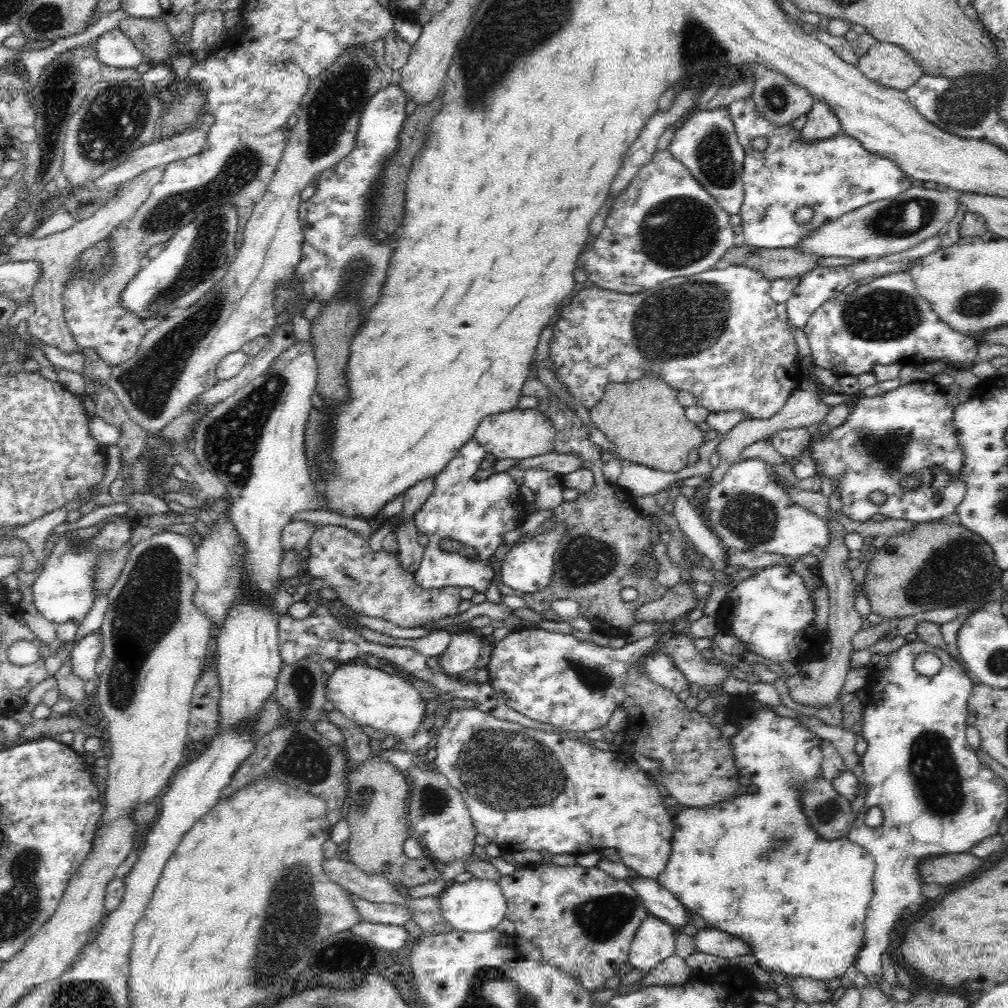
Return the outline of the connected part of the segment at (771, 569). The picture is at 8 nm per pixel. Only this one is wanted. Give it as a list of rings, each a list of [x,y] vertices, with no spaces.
[[[791,565],[769,566],[756,575],[746,578],[727,593],[726,603],[730,608],[732,618],[728,618],[728,622],[717,618],[717,628],[722,632],[734,634],[740,642],[746,645],[746,650],[754,652],[762,658],[768,658],[774,663],[794,660],[801,664],[810,658],[823,658],[821,646],[827,642],[827,633],[814,631],[814,602],[810,599],[802,578],[794,573]]]

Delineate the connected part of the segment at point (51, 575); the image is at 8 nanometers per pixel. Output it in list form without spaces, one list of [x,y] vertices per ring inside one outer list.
[[[119,516],[119,519],[105,523],[90,538],[77,539],[66,535],[68,531],[58,534],[58,541],[46,556],[44,564],[39,566],[36,580],[31,584],[34,604],[42,616],[57,625],[62,623],[80,625],[96,598],[95,570],[101,554],[119,549],[124,543],[128,543],[138,525],[138,522],[130,522],[127,518]]]

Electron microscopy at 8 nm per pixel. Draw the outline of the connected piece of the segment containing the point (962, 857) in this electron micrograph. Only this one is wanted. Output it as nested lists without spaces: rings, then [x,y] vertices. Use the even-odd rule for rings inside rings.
[[[968,853],[929,855],[917,862],[919,879],[924,883],[954,884],[982,866],[982,858]]]

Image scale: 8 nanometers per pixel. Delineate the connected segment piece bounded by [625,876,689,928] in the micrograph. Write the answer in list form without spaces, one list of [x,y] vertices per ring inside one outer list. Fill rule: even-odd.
[[[637,876],[625,880],[638,893],[648,914],[676,928],[686,926],[689,921],[687,908],[657,879]]]

